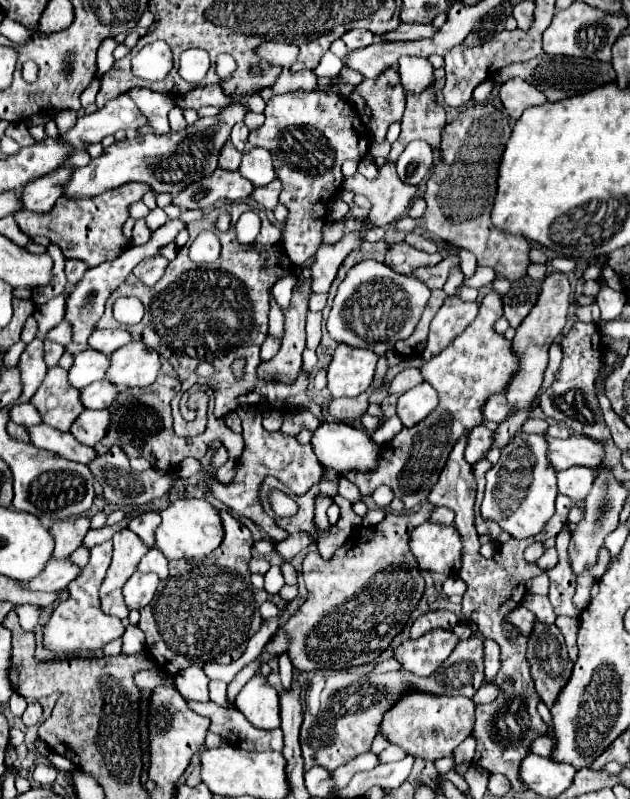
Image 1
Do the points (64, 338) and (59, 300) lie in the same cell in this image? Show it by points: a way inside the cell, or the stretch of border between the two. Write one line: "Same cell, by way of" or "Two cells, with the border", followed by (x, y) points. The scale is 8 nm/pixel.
Two cells, with the border (45, 338), (45, 336), (48, 334), (48, 331), (55, 327), (55, 324), (58, 324), (60, 321), (65, 319)

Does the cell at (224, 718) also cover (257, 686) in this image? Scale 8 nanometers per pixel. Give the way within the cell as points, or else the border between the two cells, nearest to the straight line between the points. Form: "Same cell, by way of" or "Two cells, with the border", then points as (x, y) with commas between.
Two cells, with the border (232, 706), (238, 709), (255, 728), (266, 731), (280, 728)

